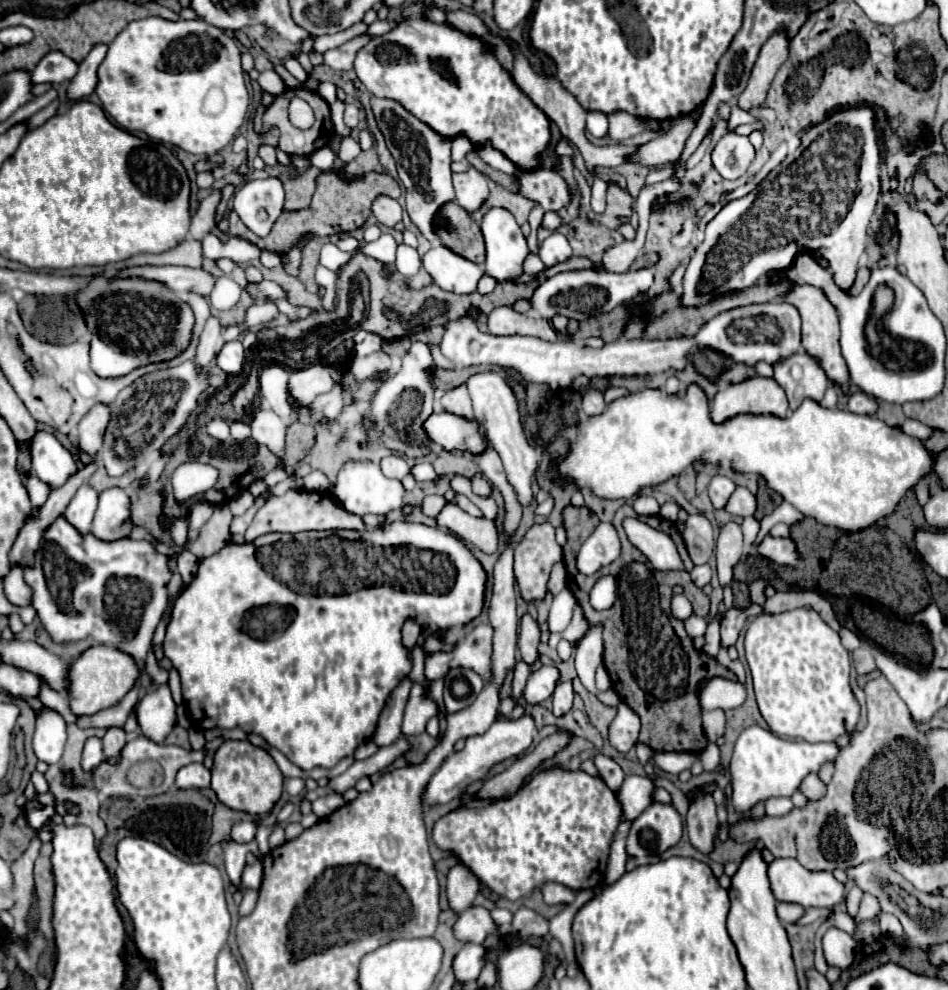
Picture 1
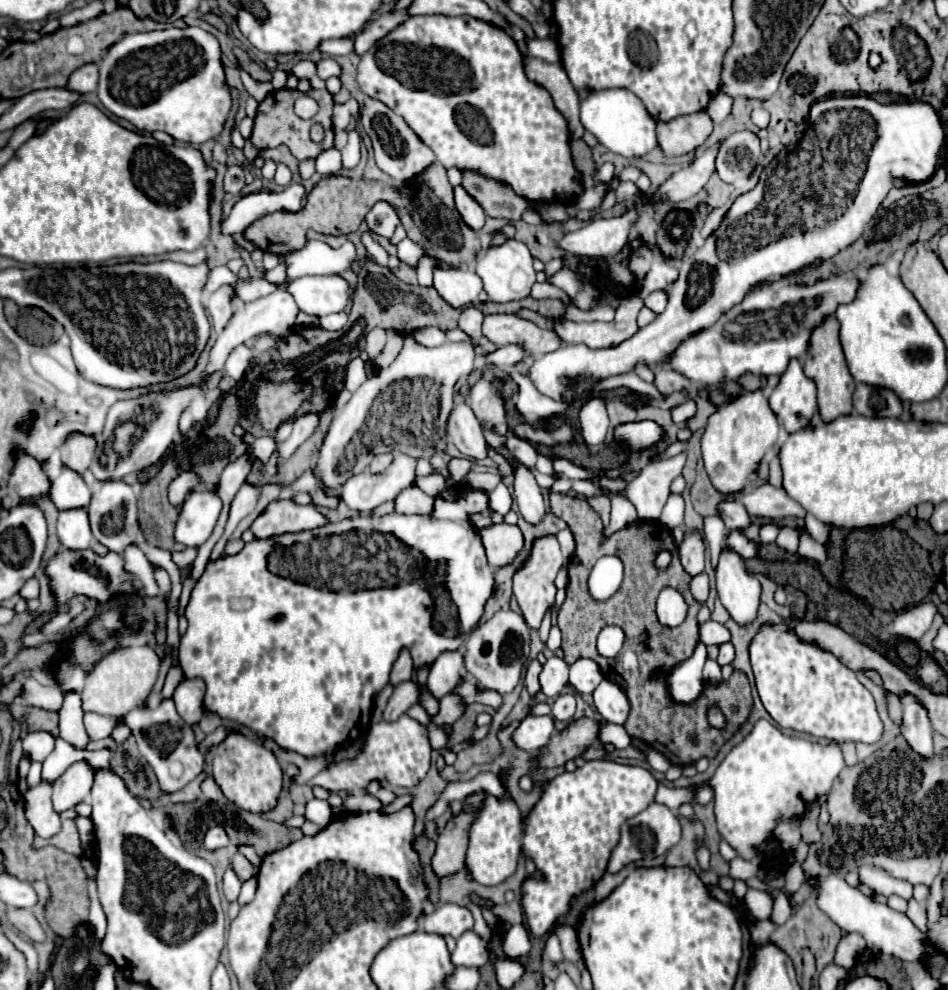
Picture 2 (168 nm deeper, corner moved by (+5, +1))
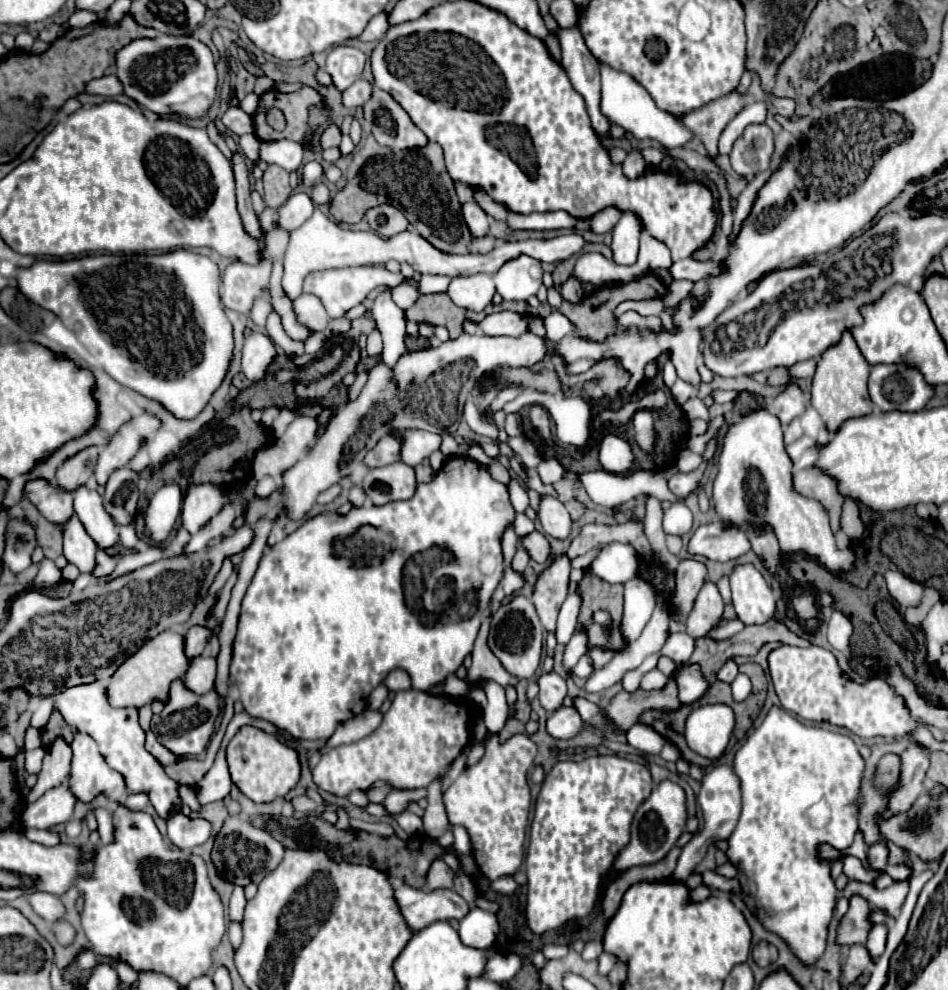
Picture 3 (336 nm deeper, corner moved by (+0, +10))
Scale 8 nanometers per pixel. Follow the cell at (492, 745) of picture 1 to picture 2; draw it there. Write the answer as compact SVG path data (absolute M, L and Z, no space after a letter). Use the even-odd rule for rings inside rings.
M526 716L520 726L512 734L512 742L516 748L534 752L540 750L554 732L552 716Z

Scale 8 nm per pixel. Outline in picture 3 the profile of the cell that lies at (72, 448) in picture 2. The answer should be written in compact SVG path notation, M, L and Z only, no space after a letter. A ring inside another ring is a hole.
M89 447L89 449L83 449L81 453L77 453L75 457L71 457L67 463L63 463L59 467L55 483L65 491L75 491L77 487L85 485L93 475L97 455L99 455L97 447Z

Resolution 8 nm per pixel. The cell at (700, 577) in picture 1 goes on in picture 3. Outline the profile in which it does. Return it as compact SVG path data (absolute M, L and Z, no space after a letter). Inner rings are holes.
M705 583L695 599L693 611L687 619L687 633L691 637L707 637L723 619L723 599L715 583Z

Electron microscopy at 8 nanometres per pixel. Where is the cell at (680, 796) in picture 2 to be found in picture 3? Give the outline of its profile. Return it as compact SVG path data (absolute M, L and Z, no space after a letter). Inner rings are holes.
M771 707L763 723L737 751L733 769L741 779L743 811L735 831L727 839L729 847L725 855L737 867L737 879L741 885L737 897L769 933L787 943L801 965L811 967L825 951L827 929L839 895L831 879L831 861L821 857L819 847L827 843L837 851L845 851L853 843L853 835L859 827L857 801L861 797L865 761L849 735L803 725L785 709Z

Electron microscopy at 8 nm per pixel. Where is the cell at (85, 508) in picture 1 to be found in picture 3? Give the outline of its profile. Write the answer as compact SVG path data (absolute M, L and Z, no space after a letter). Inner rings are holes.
M73 515L73 519L67 523L63 533L63 555L69 563L73 563L81 573L91 573L95 567L95 553L97 545L87 535L81 521Z

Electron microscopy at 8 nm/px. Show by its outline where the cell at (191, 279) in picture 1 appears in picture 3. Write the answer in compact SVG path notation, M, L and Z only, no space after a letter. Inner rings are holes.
M343 267L343 269L325 269L325 271L313 271L313 273L309 273L309 275L305 277L303 291L317 295L317 297L323 301L323 305L325 305L329 317L331 317L331 319L339 319L339 317L343 317L351 307L363 303L369 291L379 289L379 287L389 287L389 289L393 289L393 287L405 283L405 281L409 281L405 275L401 275L401 273L391 273L391 271L387 271L385 267Z

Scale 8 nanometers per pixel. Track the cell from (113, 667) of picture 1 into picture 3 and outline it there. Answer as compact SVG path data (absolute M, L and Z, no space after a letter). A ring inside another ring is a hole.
M163 631L151 641L147 641L135 655L131 655L117 673L109 679L109 703L113 707L143 707L153 701L169 701L169 685L181 679L191 665L185 655L185 639L177 631Z

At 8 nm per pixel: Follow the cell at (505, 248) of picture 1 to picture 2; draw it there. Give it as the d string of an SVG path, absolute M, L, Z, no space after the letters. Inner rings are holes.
M508 238L504 244L490 244L478 254L476 274L484 282L484 290L492 302L510 302L520 300L530 294L532 284L536 282L536 270L532 268L532 256L524 242Z

